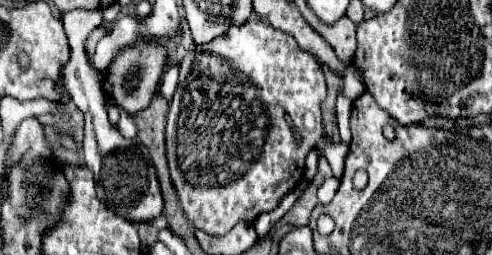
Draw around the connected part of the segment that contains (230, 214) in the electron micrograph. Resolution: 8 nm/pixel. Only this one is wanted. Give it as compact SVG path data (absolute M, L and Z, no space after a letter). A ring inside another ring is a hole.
M251 17L241 27L233 25L227 33L198 46L191 57L179 63L179 85L167 113L167 161L173 187L193 227L221 237L237 221L253 225L261 213L273 211L277 201L301 183L305 157L323 135L321 104L325 91L322 65L317 57L301 49L289 33L273 29L259 17ZM307 111L313 111L313 129L305 127L303 117ZM287 113L295 127L303 129L303 143L299 147L285 121Z

